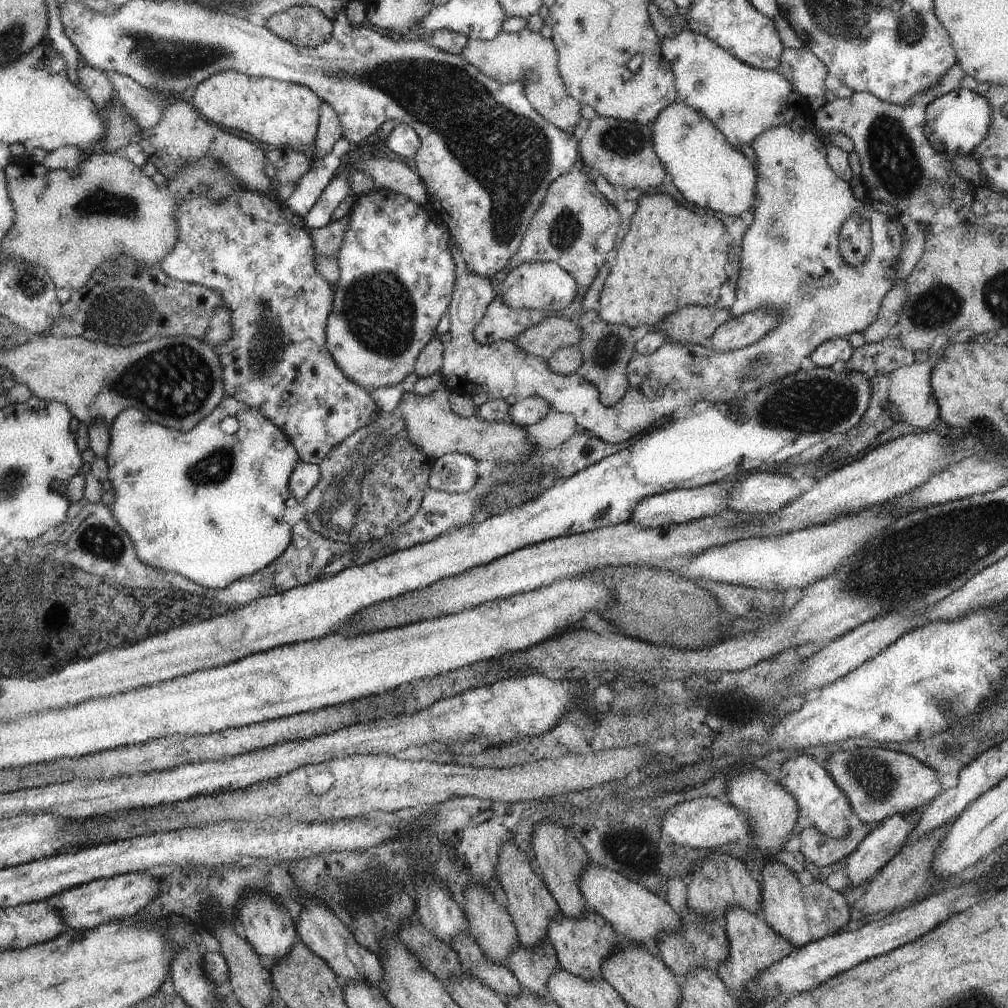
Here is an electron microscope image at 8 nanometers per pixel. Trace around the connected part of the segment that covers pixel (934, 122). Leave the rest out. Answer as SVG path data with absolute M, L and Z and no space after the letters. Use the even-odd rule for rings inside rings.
M956 89L950 93L935 98L925 110L924 134L926 140L933 146L936 152L940 152L946 158L955 155L968 155L976 148L990 126L992 108L986 104L986 99L975 90Z

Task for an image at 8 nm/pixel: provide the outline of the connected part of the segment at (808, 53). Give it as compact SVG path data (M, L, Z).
M808 45L798 50L785 48L778 70L813 109L827 103L824 80L829 71Z

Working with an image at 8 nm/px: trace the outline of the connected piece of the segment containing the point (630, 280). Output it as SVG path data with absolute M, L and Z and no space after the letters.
M644 193L637 202L630 230L617 246L616 264L612 266L600 292L600 318L610 325L652 327L685 306L714 307L718 302L720 287L727 279L728 252L724 250L726 246L722 240L726 227L722 220L696 214L666 193Z

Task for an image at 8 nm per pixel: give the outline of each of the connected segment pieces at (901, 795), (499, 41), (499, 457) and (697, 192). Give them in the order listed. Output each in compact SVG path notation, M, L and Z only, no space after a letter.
M858 747L854 750L842 749L833 752L830 759L824 767L830 778L834 780L836 786L848 798L850 806L858 815L863 824L878 825L884 818L888 818L894 814L917 814L920 808L926 804L930 804L934 797L940 792L940 781L938 775L933 768L926 766L917 758L906 753L882 749L881 747Z
M528 27L517 33L500 31L496 38L490 40L468 39L461 55L472 66L481 70L482 74L502 84L520 81L524 84L526 98L538 114L570 134L576 130L582 118L581 104L566 92L558 70L558 50L552 39L545 38L540 32L533 32Z
M442 382L430 396L405 393L395 413L404 420L410 442L415 443L428 458L438 460L445 454L458 453L474 460L495 460L498 464L523 464L536 448L528 440L528 432L512 422L484 422L476 417L460 418L449 407L450 393Z
M676 102L666 106L651 123L654 154L662 162L674 186L698 208L741 216L755 205L756 173L750 160L726 142L724 134L698 110Z

